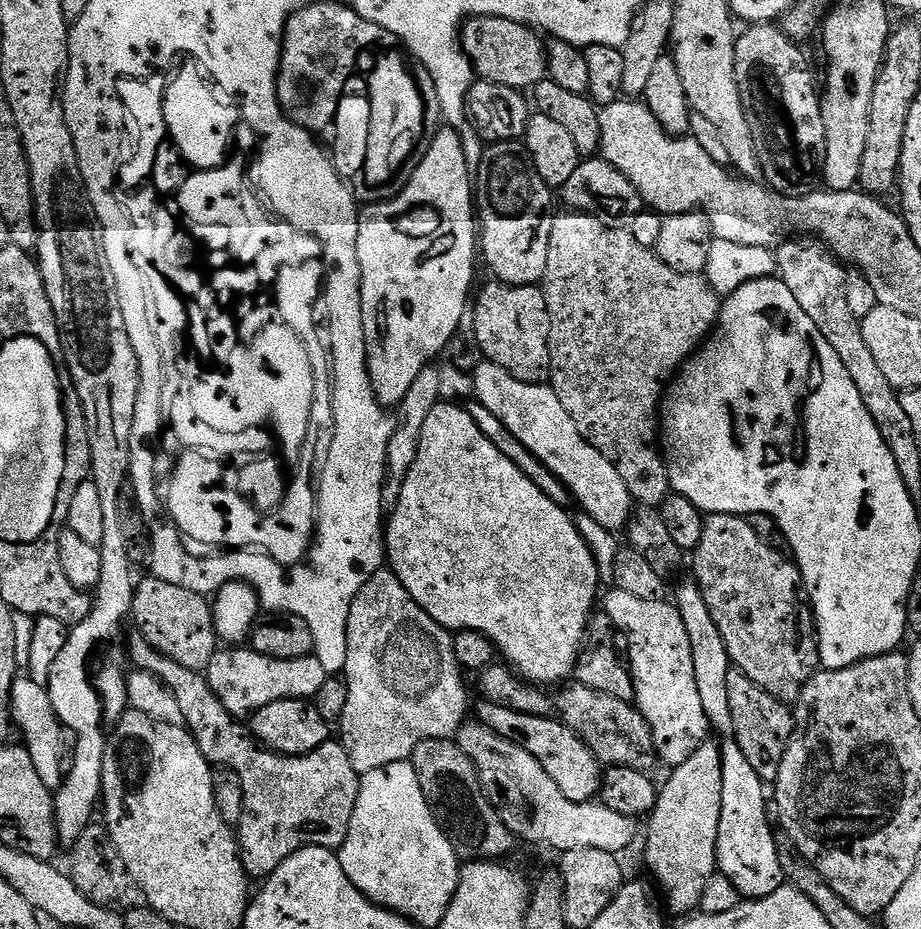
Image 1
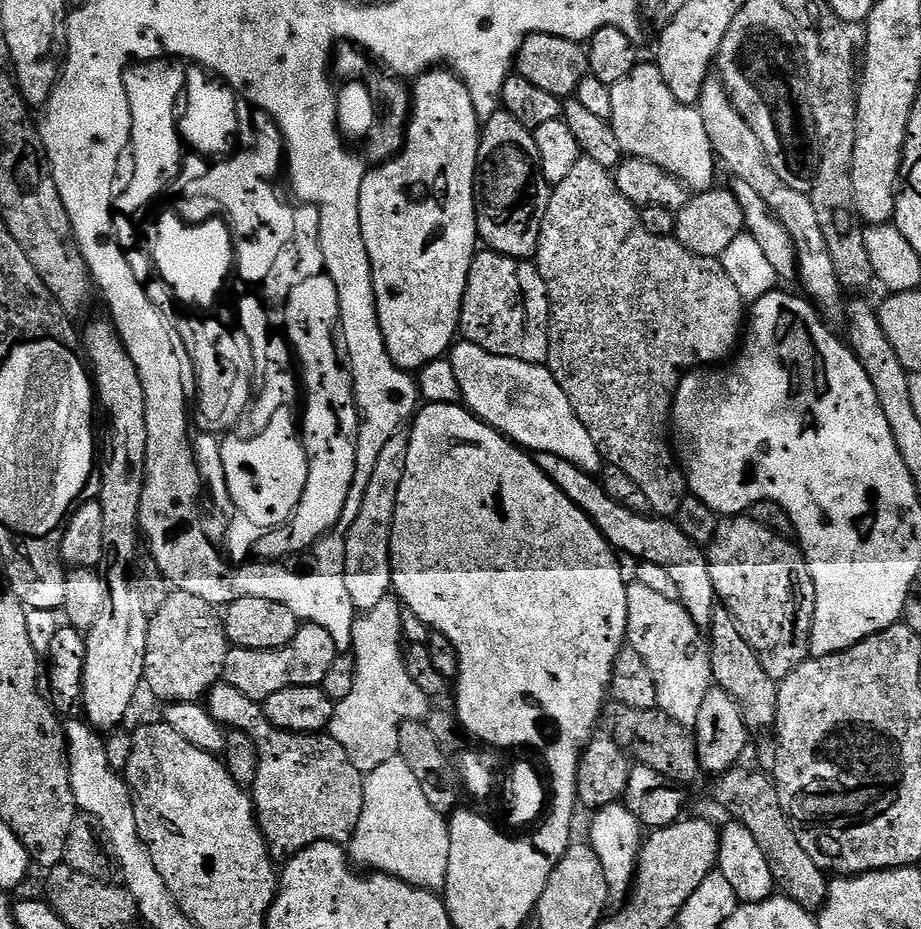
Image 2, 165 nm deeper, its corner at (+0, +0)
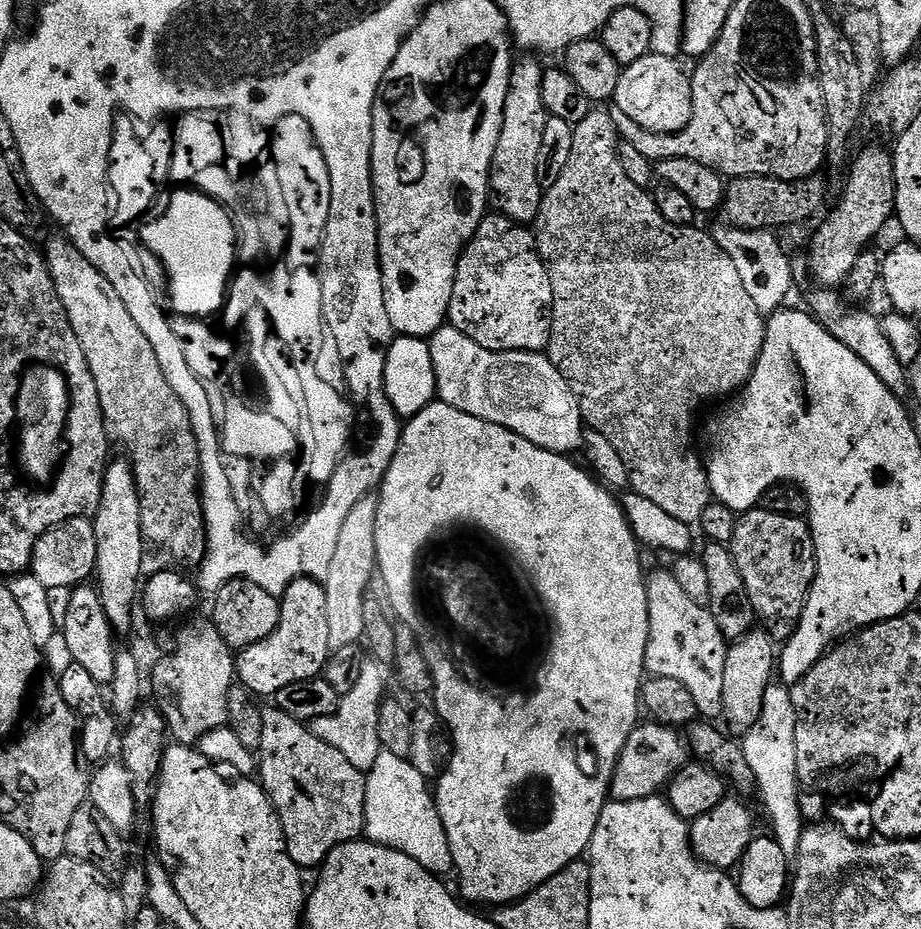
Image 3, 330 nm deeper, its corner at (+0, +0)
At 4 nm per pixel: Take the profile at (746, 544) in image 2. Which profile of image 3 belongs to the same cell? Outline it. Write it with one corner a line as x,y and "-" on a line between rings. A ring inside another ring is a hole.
757,506
737,519
730,547
734,562
738,566
738,572
742,574
742,582
746,586
746,594
755,619
759,623
760,620
764,623
761,624
763,631
767,632
773,641
789,640
802,618
802,610
808,600
808,592
816,577
816,547
812,541
812,530
807,519
772,513
770,510

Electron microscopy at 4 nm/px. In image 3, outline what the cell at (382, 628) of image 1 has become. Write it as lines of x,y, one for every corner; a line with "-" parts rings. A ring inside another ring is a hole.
365,662
362,666
362,678
358,678
358,686
341,697
340,704
334,715
311,721
310,727
316,737
344,754
359,770
368,773
382,751
380,735
378,734
378,714
385,699
384,676
381,665
375,662

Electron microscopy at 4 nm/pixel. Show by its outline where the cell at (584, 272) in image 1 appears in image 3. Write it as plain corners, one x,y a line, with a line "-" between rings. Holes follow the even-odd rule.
593,110
589,116
582,118
582,122
574,125
572,133
574,150
570,150
570,162
566,162
562,178
558,178
558,182
554,182
554,186
545,191
540,212
534,221
536,246
540,249
540,257
548,265
548,277
552,283
552,333
548,339
546,355
574,390
585,425
591,431
593,428
603,443
614,446
614,450
618,450
622,457
622,462
626,462
631,491
642,498
650,498
650,502
666,510
666,514
678,518
678,522
696,526
702,518
702,510
706,510
706,506
714,500
708,481
708,469
701,453
700,456
696,453
696,444
692,441
692,431
696,428
696,411
719,396
728,396
736,391
739,393
747,385
762,354
766,316
758,310
758,306
754,306
730,254
726,254
726,250
718,246
711,231
703,232
700,226
683,228
666,222
666,218
658,214
658,206
652,201
651,195
645,189
634,186
630,178
626,178
626,170
622,170
618,151
621,138
614,130
607,111

